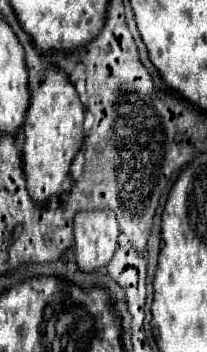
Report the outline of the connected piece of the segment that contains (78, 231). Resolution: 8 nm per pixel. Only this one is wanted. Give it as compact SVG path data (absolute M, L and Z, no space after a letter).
M80 211L74 217L74 251L78 269L92 273L106 267L118 247L118 221L112 211Z

